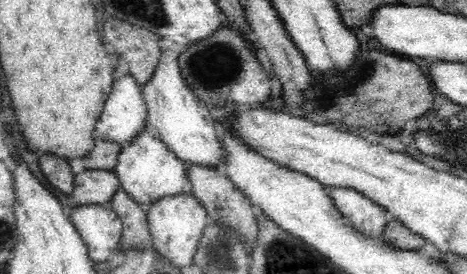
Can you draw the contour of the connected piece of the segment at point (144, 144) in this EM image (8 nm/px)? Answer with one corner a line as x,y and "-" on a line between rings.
142,125
140,132
136,132
136,136
126,146
122,146
113,172
126,193
136,202
148,205
157,197
182,193
185,181
188,180
188,168
188,164
176,157
164,141
155,136
146,125

